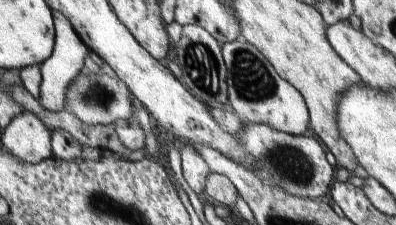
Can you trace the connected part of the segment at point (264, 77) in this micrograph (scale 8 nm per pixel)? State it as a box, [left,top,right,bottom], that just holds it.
[221,37,310,136]

